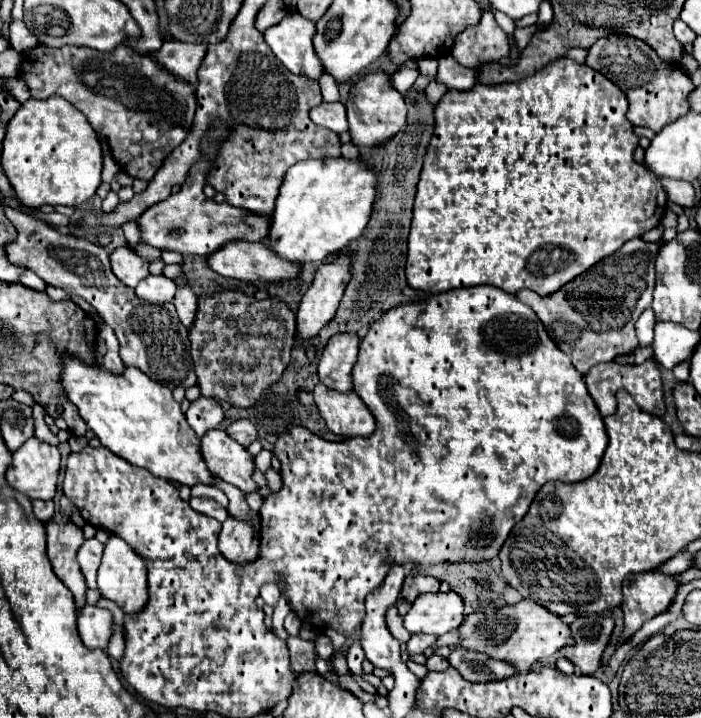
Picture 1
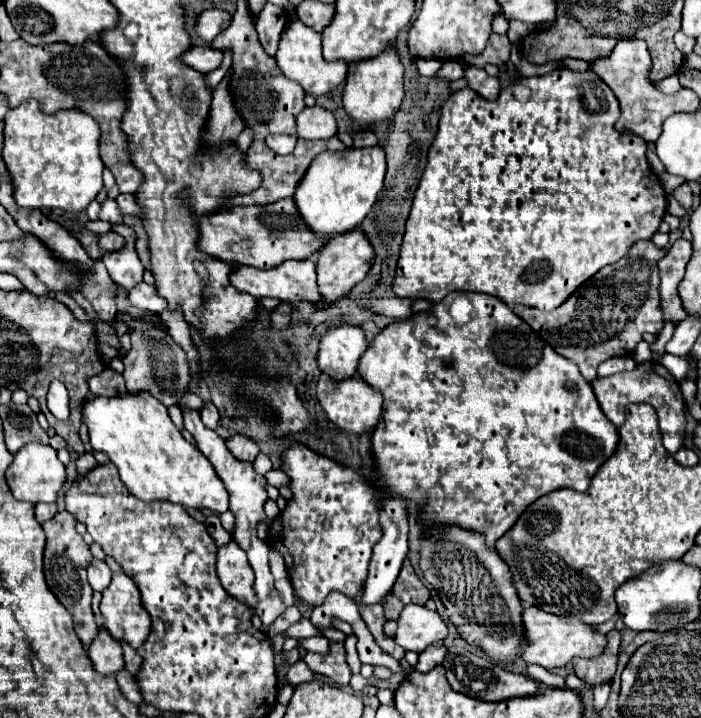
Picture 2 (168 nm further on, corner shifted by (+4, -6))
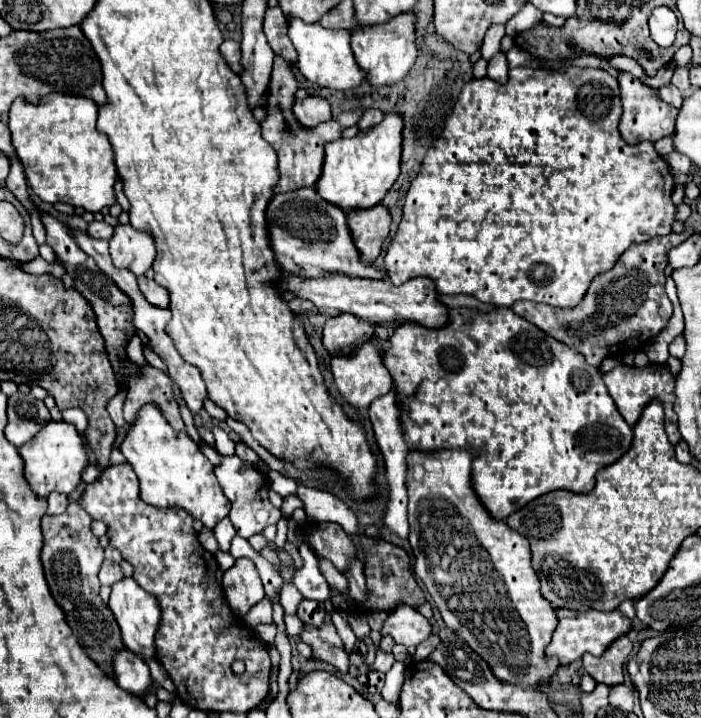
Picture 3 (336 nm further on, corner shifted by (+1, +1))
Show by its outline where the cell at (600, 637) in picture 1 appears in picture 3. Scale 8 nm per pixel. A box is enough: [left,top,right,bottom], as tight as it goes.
[583,635,633,687]

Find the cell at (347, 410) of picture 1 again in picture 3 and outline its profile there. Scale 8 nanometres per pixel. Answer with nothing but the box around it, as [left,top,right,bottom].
[331,339,393,407]

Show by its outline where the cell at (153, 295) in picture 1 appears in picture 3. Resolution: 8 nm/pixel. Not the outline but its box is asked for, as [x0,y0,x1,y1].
[137,277,169,307]

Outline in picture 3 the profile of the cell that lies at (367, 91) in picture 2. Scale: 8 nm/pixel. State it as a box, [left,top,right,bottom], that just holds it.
[351,13,417,85]

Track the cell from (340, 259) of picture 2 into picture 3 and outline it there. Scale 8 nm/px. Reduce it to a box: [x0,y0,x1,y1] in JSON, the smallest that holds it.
[347,203,389,263]

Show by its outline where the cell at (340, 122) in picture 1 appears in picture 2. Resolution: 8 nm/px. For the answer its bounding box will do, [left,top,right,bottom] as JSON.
[298,106,338,140]

